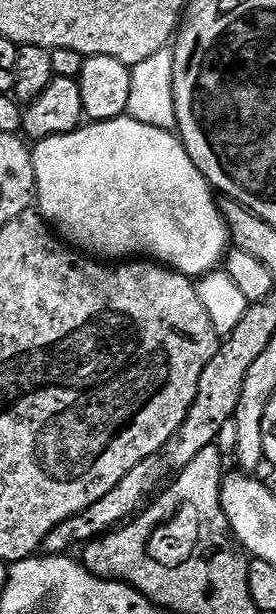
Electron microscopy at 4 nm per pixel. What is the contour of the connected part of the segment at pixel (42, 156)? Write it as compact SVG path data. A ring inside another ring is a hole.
M122 116L82 125L80 130L51 136L32 147L37 181L35 206L42 218L70 247L98 260L152 260L194 280L222 265L231 239L218 195L195 168L176 133Z

